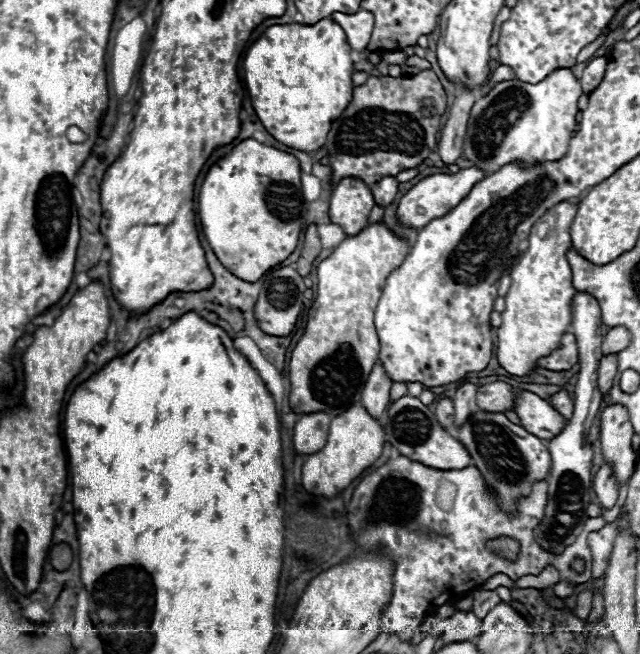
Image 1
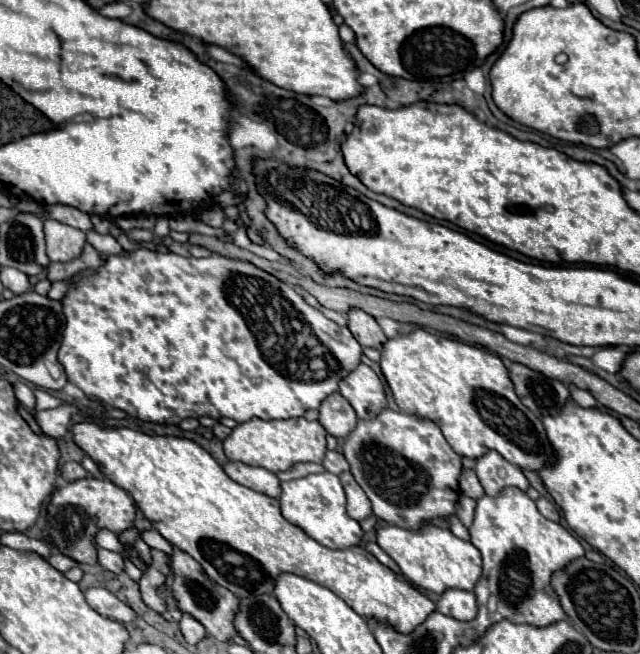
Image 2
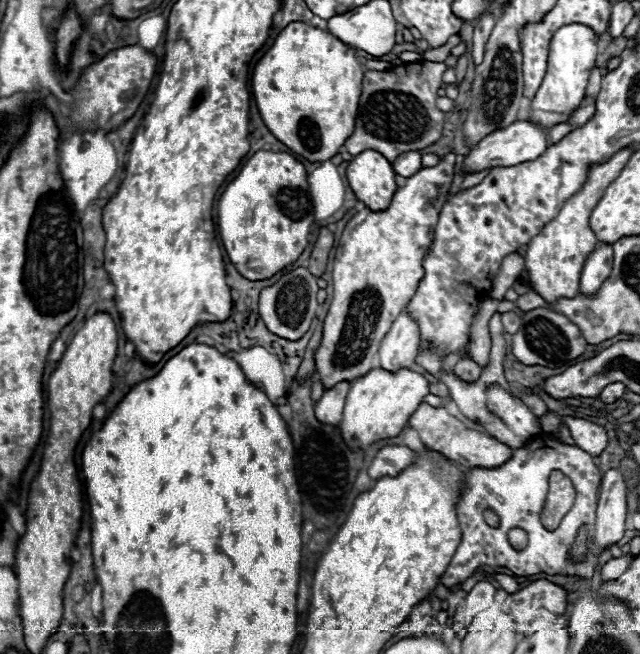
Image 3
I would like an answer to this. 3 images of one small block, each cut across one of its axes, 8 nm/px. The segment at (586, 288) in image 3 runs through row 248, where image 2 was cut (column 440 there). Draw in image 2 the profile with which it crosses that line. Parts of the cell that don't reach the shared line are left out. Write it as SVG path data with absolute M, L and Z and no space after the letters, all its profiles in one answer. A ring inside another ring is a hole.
M450 588L440 594L440 600L436 602L436 610L456 620L474 620L478 612L478 604L472 592Z

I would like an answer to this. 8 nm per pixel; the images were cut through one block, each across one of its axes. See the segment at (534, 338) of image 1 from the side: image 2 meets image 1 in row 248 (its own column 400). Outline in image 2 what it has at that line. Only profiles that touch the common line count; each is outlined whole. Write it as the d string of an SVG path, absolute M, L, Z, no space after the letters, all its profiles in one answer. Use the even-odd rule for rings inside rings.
M426 524L418 530L406 530L400 526L380 526L376 530L376 542L380 548L400 566L402 574L436 594L442 594L448 588L460 588L460 590L474 590L480 574L482 574L482 560L480 552L466 540L456 538L448 528Z

